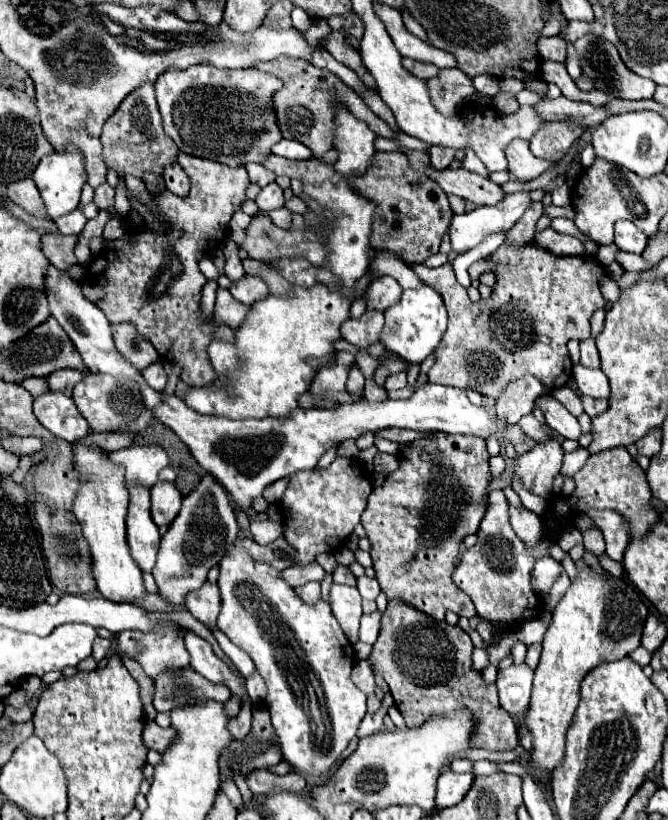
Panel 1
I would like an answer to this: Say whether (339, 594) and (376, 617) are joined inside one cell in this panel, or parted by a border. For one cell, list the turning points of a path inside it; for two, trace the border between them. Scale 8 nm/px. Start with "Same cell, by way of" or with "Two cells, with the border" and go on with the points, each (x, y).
Two cells, with the border (361, 642), (359, 636), (359, 628), (361, 625), (361, 618), (363, 617), (363, 615)

